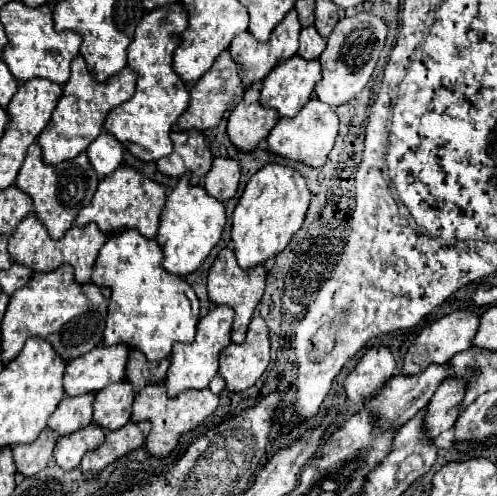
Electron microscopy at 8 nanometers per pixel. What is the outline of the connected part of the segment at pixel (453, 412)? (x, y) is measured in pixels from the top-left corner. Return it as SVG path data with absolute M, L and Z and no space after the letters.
M449 378L439 386L439 390L435 392L435 396L427 406L427 416L425 416L425 424L431 438L455 426L455 420L459 418L461 412L465 390L467 384L463 384L463 380L459 378Z

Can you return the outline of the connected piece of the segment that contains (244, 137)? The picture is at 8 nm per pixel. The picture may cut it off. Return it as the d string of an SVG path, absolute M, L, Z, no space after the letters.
M241 102L231 110L227 122L227 134L239 150L255 150L257 144L277 124L279 114L273 108L263 108L259 102Z

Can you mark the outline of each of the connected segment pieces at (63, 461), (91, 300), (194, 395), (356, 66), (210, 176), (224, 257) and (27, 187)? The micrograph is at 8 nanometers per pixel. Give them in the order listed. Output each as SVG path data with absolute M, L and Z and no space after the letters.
M89 424L79 432L71 432L71 436L59 438L55 444L53 458L63 470L73 470L75 466L81 464L83 454L103 444L103 440L105 440L105 432L101 428L95 428L95 424Z
M69 264L59 266L53 272L37 272L19 288L7 306L1 338L3 338L3 362L11 362L23 348L27 336L47 338L63 360L73 360L103 342L103 324L107 320L107 288L93 282L79 284Z
M147 384L143 392L137 392L135 402L133 402L133 414L131 420L149 420L151 422L151 432L147 436L147 450L151 456L167 456L179 442L179 438L199 426L215 408L219 406L219 396L213 394L209 388L203 390L187 390L181 392L175 398L167 396L165 384Z
M357 12L353 16L345 16L343 20L339 20L335 30L327 38L327 48L319 56L319 62L323 66L323 78L315 86L315 96L331 106L341 106L355 98L367 86L377 64L377 58L385 46L385 40L387 24L383 22L383 18L371 12Z
M215 156L213 166L207 172L203 186L207 188L207 192L211 196L225 202L235 196L237 186L239 186L239 178L241 178L239 160L229 158L229 156Z
M223 248L217 254L213 266L209 268L209 276L207 276L209 300L215 304L227 304L227 306L235 308L235 322L233 322L233 332L231 332L231 340L235 344L241 344L245 340L247 326L249 326L253 312L255 312L255 308L263 296L263 290L265 290L265 278L267 278L267 272L265 272L263 264L259 264L259 268L251 268L251 272L243 272L243 268L237 266L235 252L231 248Z
M37 142L29 146L27 158L15 180L15 186L33 198L35 214L47 226L47 232L53 240L61 238L73 226L77 212L85 204L89 204L89 200L93 198L97 184L99 184L99 176L95 176L95 172L91 172L91 164L87 164L85 152L81 152L75 160L67 160L63 164L49 166L43 162L43 154L41 154L41 148Z

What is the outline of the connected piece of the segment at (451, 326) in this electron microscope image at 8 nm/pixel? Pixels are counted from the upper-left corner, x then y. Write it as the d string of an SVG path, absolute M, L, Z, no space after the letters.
M455 310L455 312L435 320L427 328L423 328L419 332L417 340L413 342L413 346L409 348L409 352L405 354L403 374L417 374L417 372L425 370L429 364L443 364L457 352L467 350L471 346L471 340L475 338L475 332L479 330L479 316L481 314L475 310Z

